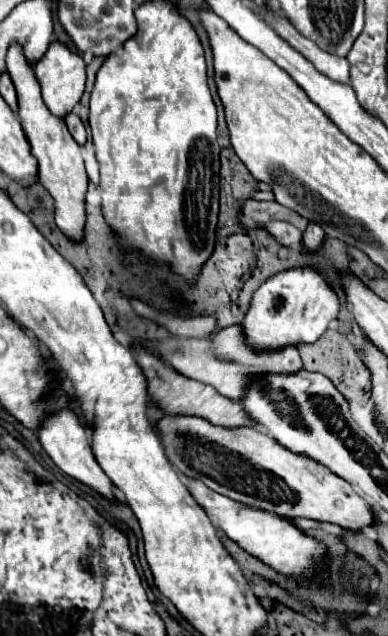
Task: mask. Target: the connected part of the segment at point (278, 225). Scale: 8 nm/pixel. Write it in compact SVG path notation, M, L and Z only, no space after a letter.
M272 222L266 226L266 230L276 236L276 240L284 246L290 246L290 248L296 248L300 244L300 238L302 238L302 232L292 226L292 224L286 224L286 222Z

